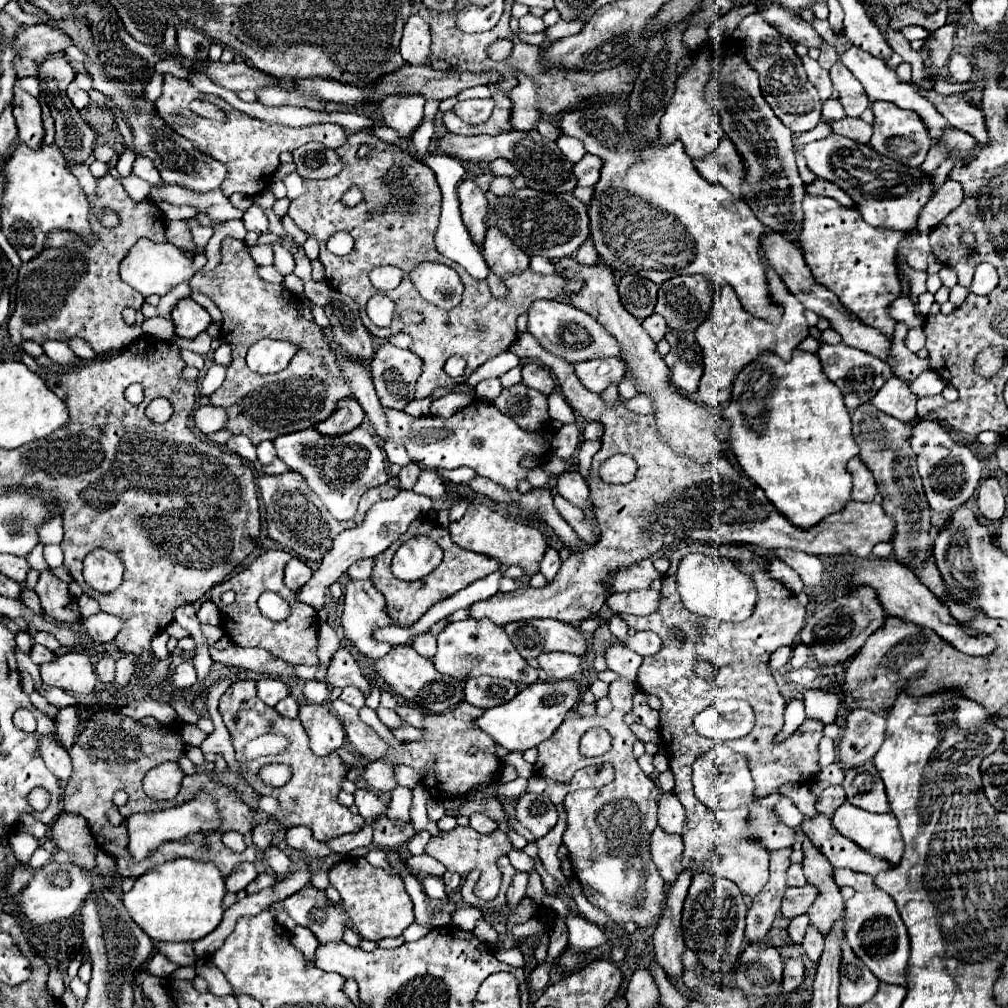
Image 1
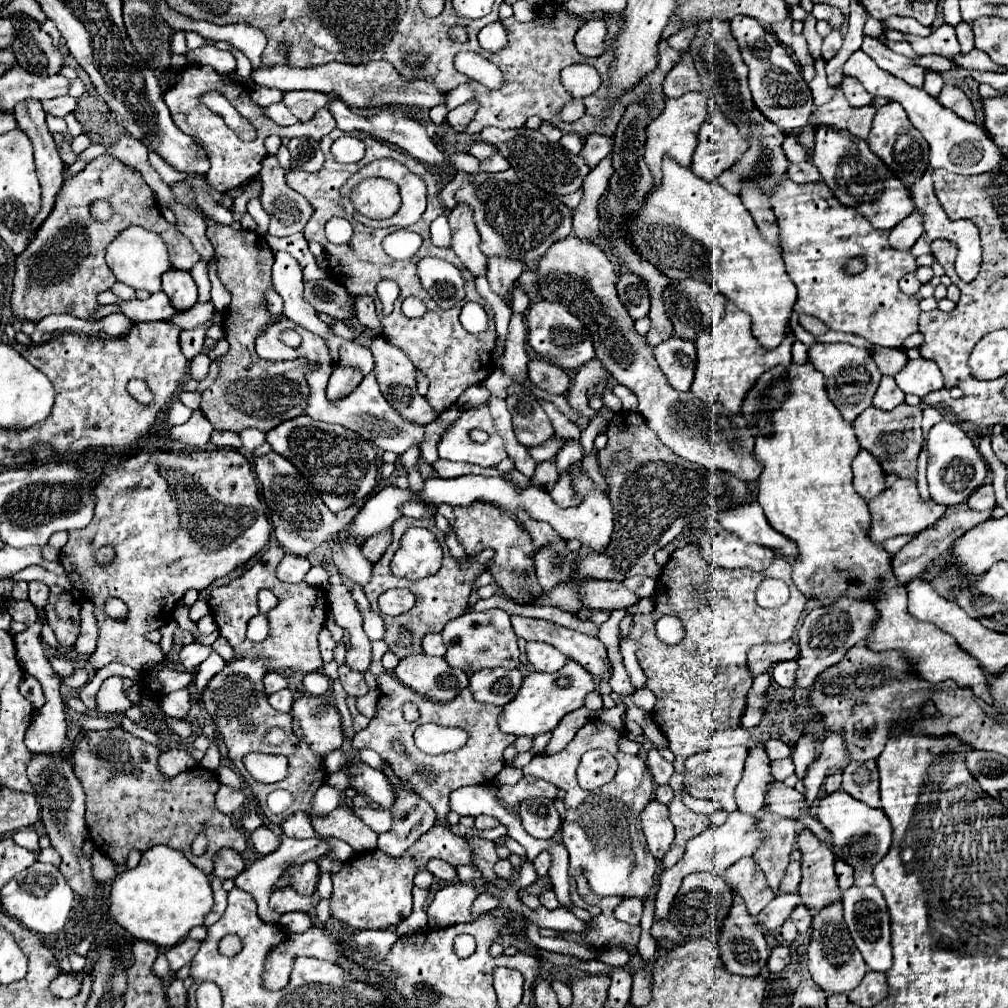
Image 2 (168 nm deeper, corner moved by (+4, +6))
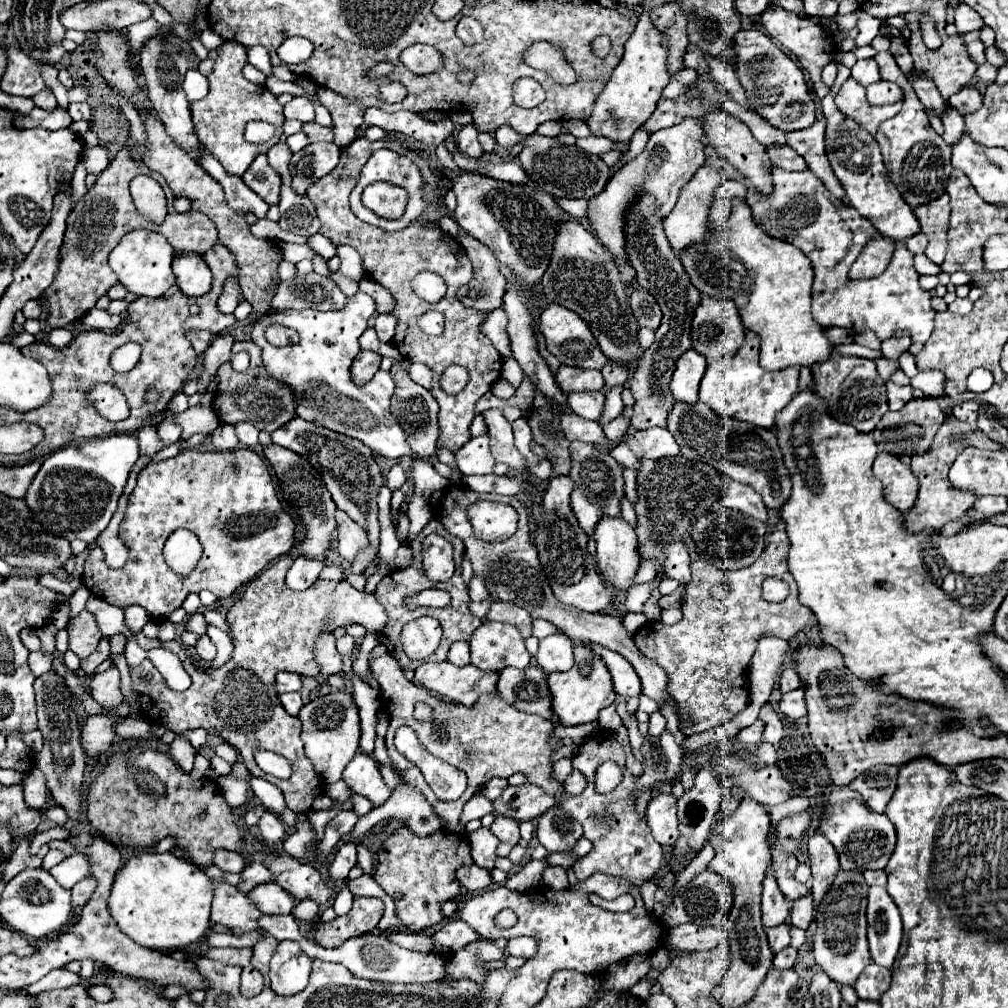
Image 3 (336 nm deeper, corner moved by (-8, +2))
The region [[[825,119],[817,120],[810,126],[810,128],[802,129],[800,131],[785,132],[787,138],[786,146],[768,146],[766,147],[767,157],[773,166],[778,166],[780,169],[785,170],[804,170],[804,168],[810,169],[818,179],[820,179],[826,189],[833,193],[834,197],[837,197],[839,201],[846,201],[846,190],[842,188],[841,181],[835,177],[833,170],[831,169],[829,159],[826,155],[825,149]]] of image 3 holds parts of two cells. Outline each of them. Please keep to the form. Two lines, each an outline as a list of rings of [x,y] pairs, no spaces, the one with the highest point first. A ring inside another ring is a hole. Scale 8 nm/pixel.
[[[825,119],[817,120],[810,128],[785,132],[787,144],[800,157],[804,158],[807,168],[820,179],[826,189],[839,201],[846,201],[846,190],[831,169],[825,149]]]
[[[768,146],[766,147],[767,157],[773,166],[778,166],[785,170],[804,170],[807,168],[803,157],[800,157],[794,149],[786,146]]]

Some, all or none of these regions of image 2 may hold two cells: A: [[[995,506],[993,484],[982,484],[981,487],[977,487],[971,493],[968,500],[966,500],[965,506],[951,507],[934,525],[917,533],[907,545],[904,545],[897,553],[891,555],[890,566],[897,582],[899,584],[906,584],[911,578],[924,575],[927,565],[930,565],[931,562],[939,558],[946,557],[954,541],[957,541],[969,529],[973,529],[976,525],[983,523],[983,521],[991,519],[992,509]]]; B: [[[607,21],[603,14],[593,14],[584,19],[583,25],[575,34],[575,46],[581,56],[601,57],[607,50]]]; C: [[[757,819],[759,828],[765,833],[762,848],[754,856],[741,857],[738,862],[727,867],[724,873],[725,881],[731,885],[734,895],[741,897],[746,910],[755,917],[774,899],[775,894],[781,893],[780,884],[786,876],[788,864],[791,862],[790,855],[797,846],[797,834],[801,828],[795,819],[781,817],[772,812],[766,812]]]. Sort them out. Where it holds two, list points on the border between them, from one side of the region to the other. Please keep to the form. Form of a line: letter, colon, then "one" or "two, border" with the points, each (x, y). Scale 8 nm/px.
A: two, border (964, 506), (979, 511), (991, 510)
B: one
C: two, border (753, 856), (752, 858), (763, 872), (766, 884), (774, 894)

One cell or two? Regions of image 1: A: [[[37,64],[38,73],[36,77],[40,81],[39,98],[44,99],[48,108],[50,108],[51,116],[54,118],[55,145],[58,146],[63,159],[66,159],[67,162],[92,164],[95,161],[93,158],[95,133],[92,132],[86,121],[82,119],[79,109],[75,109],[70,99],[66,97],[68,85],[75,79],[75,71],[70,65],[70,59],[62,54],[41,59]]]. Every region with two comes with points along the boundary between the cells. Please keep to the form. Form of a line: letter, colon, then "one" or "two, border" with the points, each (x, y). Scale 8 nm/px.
A: one

